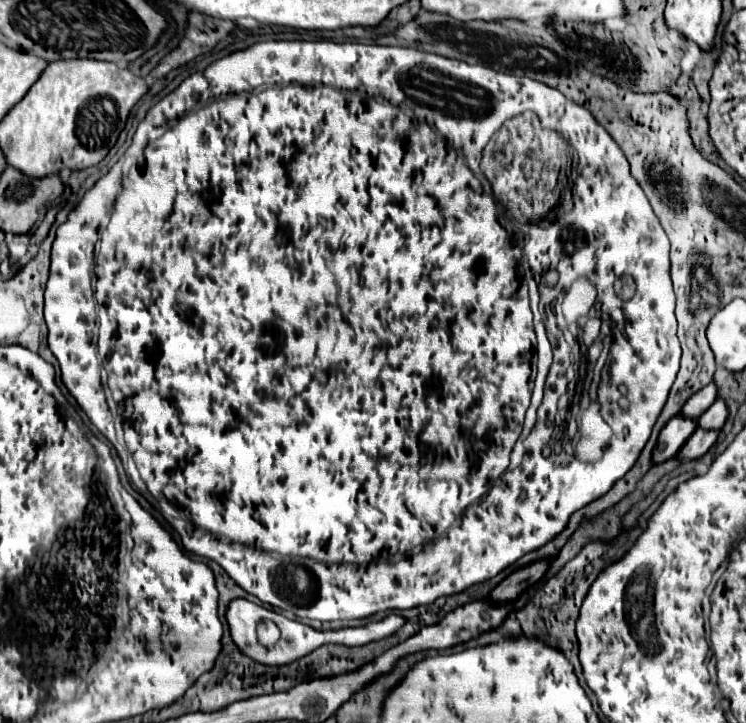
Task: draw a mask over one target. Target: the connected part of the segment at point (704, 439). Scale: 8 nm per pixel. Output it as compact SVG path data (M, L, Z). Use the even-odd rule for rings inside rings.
M695 430L695 434L687 440L687 446L683 446L683 450L677 454L677 458L685 460L695 460L699 456L703 456L715 442L717 442L717 436L719 436L719 430Z

